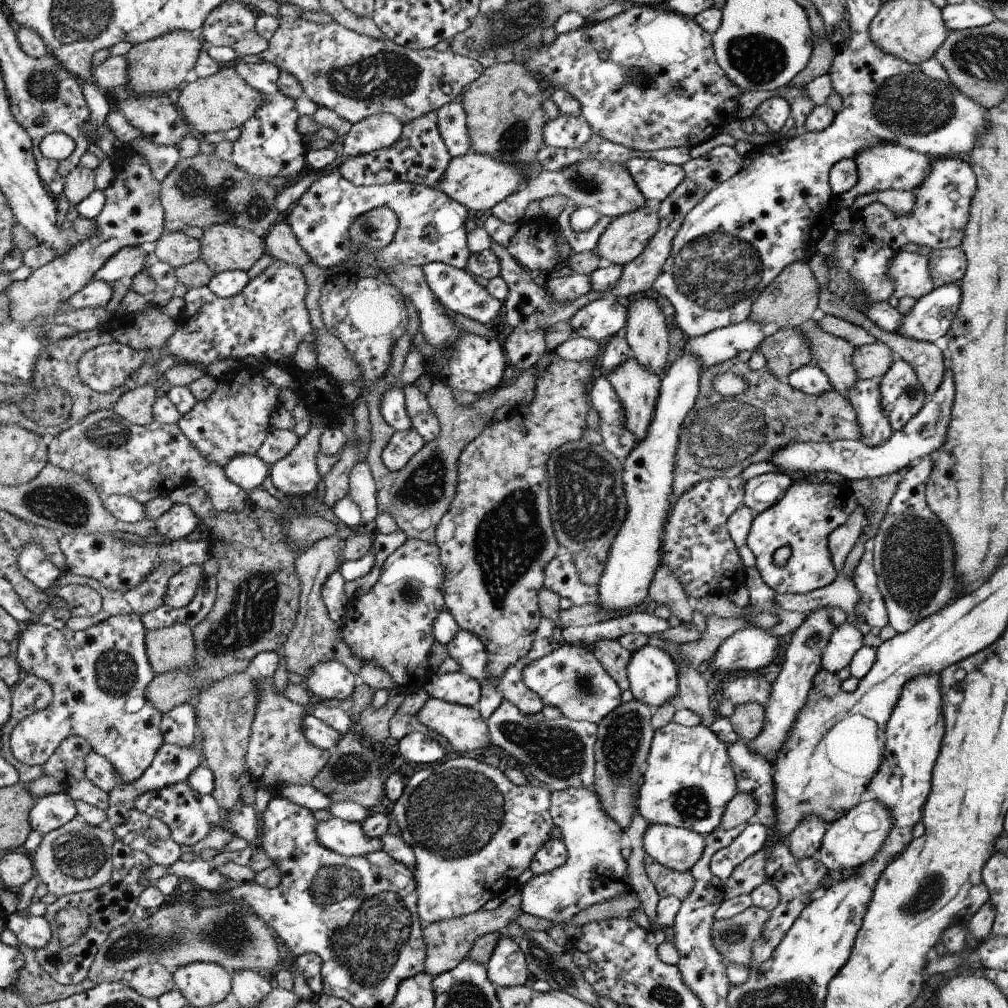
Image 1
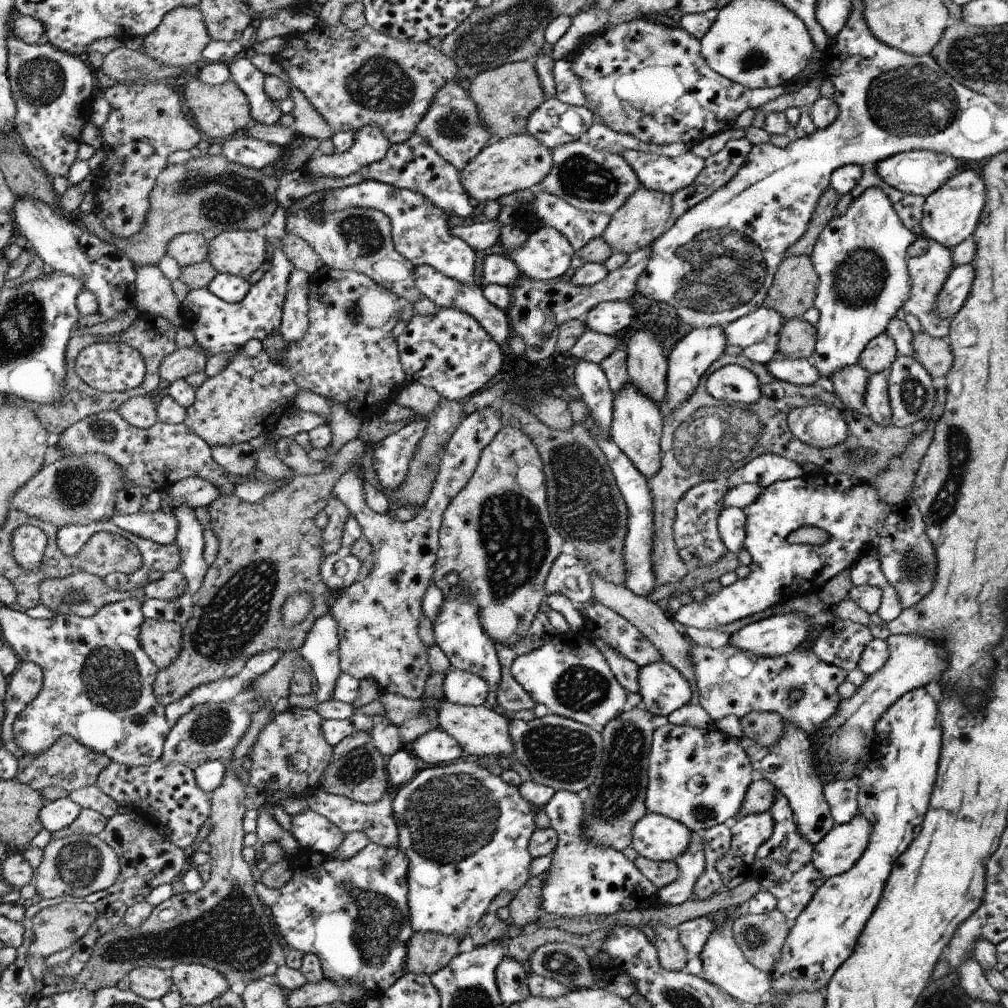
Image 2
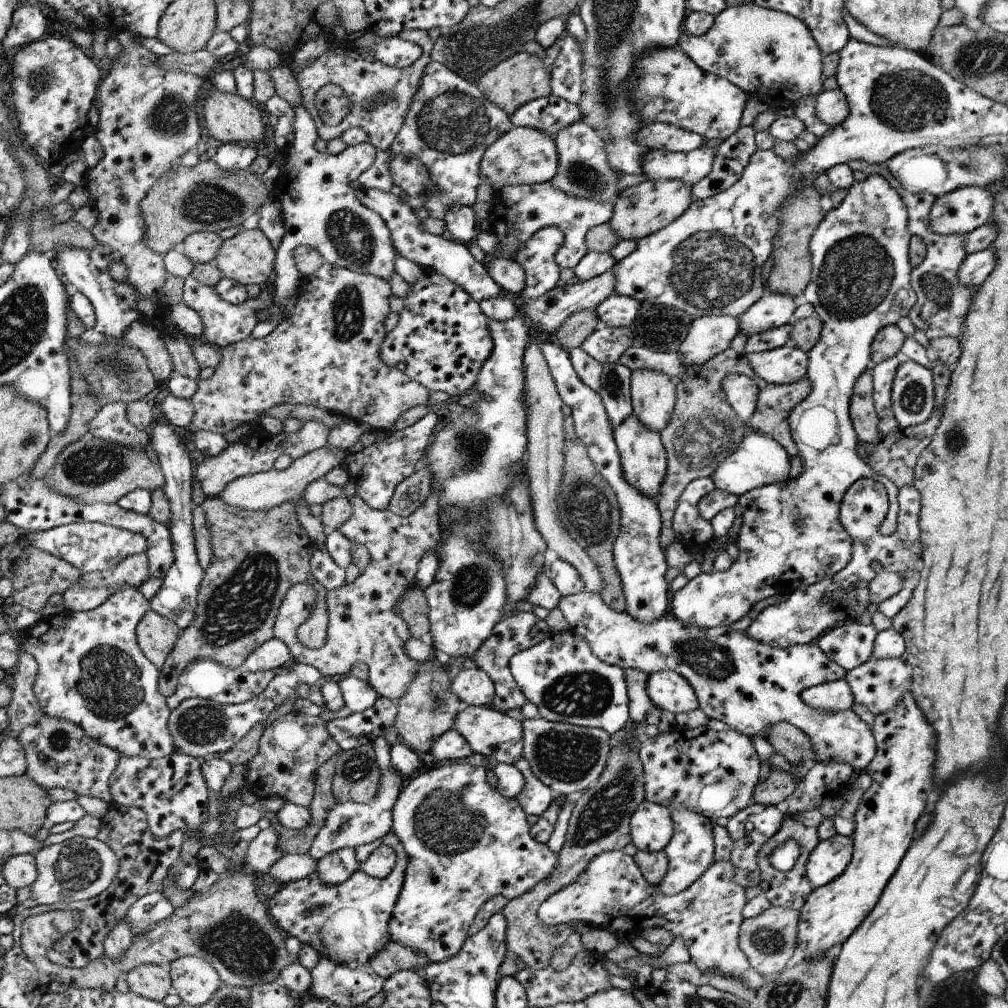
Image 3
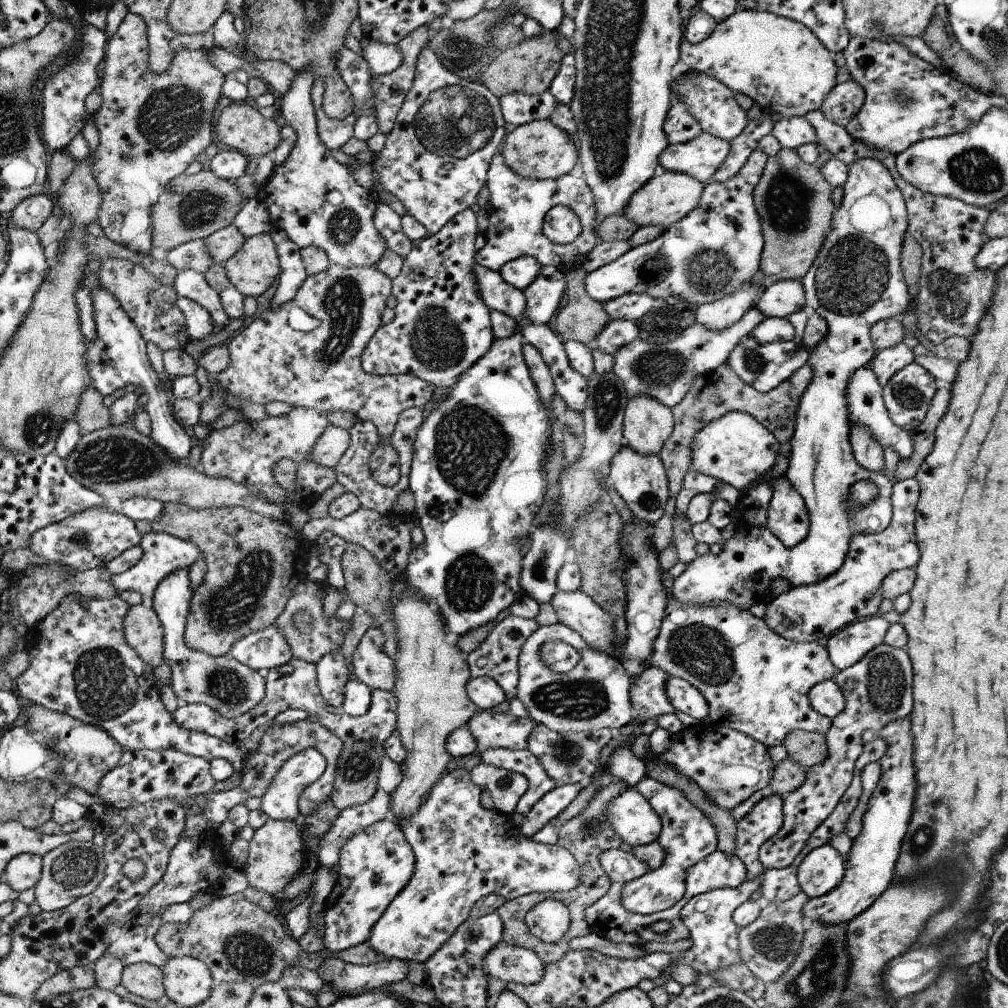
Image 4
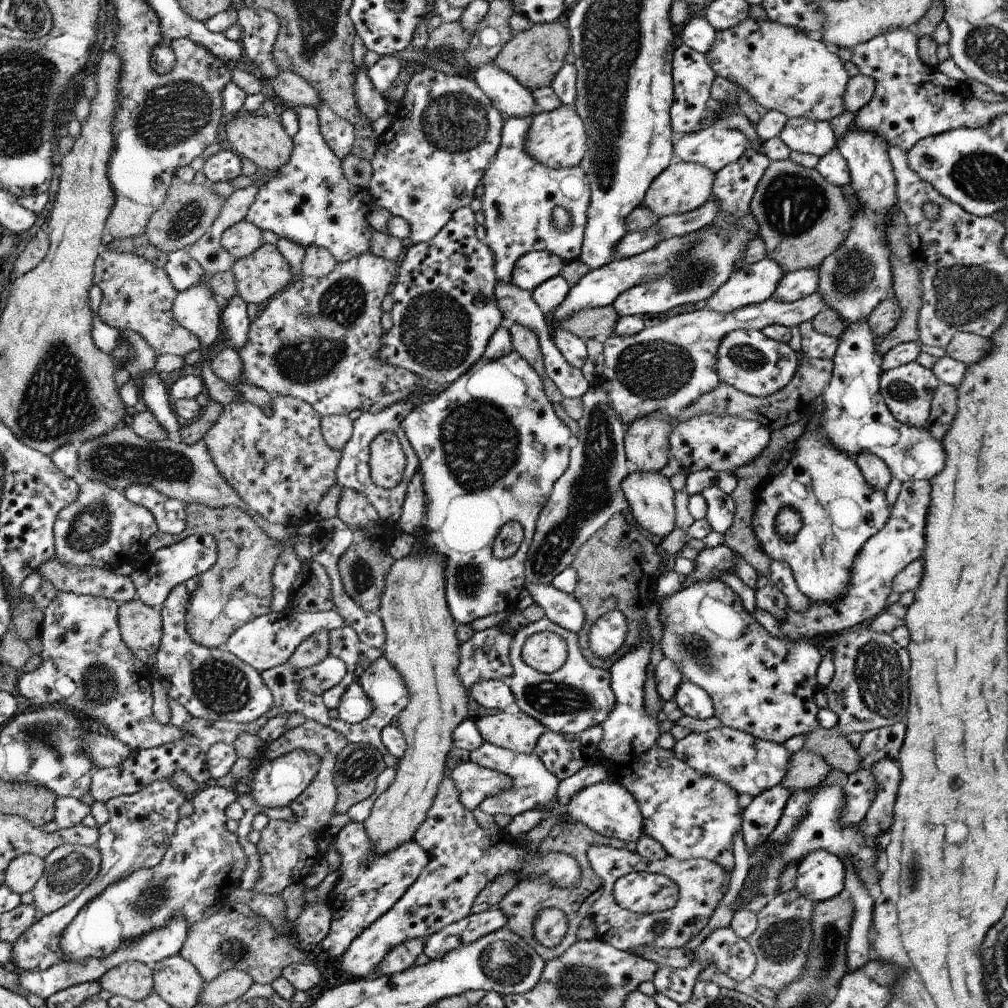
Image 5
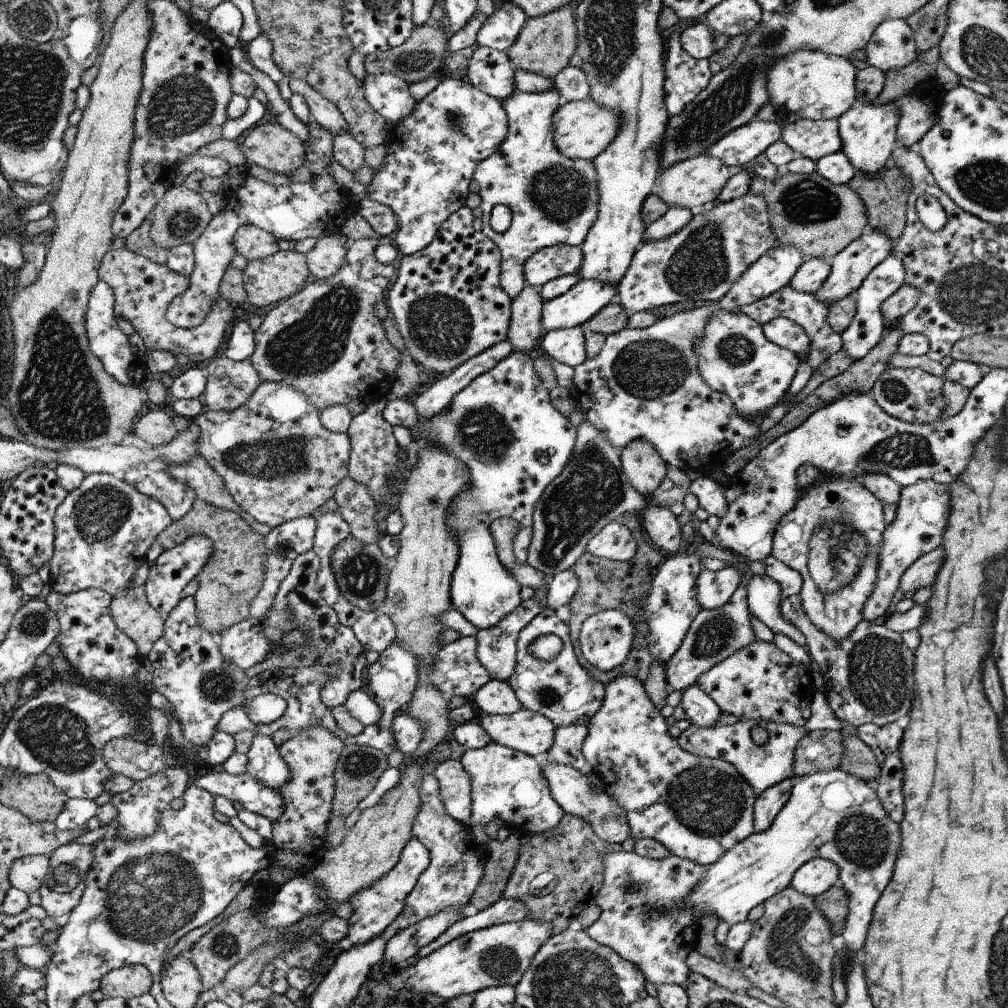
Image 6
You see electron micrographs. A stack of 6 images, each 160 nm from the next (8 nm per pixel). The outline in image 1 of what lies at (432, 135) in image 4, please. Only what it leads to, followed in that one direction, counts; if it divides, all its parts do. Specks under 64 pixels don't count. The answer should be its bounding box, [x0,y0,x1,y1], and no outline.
[437,100,471,157]

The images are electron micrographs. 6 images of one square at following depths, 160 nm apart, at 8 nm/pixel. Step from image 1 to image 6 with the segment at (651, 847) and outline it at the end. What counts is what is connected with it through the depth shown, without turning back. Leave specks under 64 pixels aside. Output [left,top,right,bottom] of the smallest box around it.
[539,757,630,844]

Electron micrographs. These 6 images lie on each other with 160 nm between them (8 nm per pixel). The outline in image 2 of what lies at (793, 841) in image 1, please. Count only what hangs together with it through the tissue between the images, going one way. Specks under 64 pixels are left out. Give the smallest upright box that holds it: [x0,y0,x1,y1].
[760,720,836,846]

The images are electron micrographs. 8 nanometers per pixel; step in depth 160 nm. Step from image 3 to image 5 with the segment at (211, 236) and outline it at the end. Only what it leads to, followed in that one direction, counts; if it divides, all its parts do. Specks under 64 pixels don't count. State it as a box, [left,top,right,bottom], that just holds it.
[221,218,264,259]

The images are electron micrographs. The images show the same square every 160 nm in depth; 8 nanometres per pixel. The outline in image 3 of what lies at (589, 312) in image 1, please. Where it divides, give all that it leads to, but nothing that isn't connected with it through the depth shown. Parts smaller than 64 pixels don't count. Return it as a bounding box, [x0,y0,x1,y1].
[595,294,641,327]

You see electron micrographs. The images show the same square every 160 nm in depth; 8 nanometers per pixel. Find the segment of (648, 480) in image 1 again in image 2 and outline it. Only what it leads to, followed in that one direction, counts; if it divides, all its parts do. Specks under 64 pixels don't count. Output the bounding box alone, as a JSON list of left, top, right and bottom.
[660,326,727,420]

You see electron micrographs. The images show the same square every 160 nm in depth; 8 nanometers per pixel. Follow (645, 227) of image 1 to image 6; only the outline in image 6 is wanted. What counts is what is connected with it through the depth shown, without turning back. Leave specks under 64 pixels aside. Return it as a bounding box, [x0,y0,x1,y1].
[657,155,734,211]

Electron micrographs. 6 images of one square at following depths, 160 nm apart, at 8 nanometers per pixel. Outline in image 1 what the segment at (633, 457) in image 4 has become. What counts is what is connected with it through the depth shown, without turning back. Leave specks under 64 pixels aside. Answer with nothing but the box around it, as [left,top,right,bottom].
[605,356,661,444]

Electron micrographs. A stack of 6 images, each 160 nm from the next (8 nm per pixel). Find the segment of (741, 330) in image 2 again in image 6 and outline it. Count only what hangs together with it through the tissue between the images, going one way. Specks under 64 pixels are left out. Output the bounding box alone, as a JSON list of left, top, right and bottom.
[789,258,831,294]

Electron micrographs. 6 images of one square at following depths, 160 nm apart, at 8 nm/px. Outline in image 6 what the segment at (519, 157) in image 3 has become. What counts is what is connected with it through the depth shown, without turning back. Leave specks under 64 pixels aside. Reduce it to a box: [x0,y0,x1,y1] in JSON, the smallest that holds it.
[554,100,622,160]

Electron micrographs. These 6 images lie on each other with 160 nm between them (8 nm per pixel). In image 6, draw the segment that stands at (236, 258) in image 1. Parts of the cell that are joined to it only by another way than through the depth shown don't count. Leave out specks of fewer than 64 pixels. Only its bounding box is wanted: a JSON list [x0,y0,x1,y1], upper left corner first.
[244,250,310,309]

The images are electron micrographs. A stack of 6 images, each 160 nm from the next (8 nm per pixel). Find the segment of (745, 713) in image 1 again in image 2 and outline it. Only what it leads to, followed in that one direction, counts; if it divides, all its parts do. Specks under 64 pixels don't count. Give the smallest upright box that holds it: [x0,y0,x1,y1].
[739,711,784,747]

